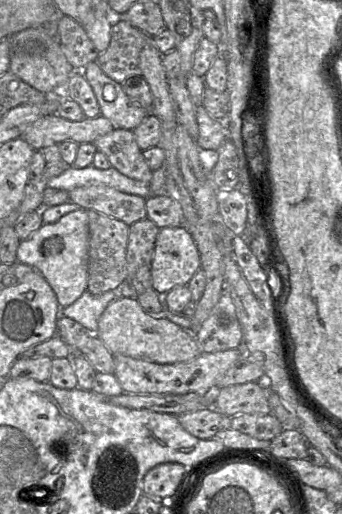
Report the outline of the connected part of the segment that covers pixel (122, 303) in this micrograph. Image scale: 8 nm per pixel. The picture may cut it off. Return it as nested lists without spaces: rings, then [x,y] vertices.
[[[118,296],[109,303],[99,319],[95,334],[113,355],[146,359],[159,364],[187,362],[202,353],[194,334],[165,316],[146,313],[134,297]]]

